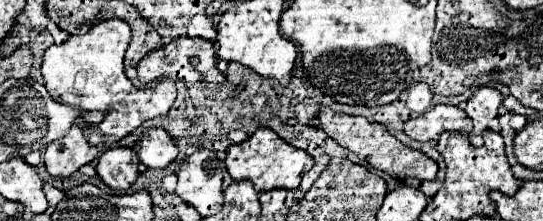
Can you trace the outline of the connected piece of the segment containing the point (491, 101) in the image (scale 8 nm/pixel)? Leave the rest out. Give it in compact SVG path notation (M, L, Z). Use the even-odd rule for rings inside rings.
M482 87L482 89L474 91L474 95L466 103L466 115L474 123L472 133L482 135L482 131L488 129L490 119L498 117L500 103L502 103L502 95L494 87Z

